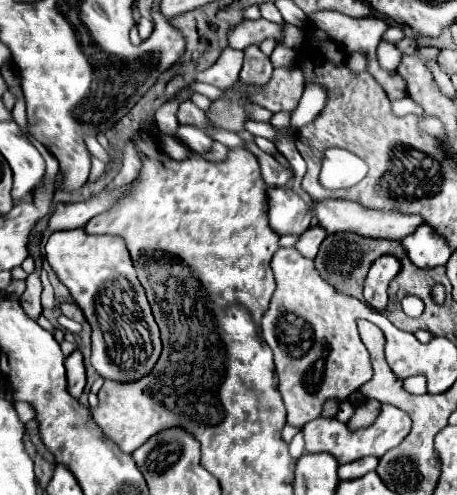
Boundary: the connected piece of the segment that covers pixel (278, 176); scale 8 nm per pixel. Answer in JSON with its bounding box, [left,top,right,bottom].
[246,142,294,186]

